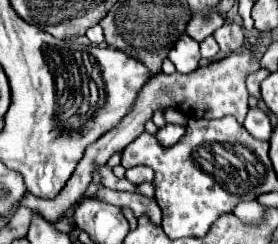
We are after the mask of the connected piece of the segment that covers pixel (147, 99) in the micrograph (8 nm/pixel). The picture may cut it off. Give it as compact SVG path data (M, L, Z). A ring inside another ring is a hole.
M236 52L218 62L208 64L204 68L198 68L190 74L174 72L172 76L166 76L166 74L154 76L152 82L146 82L144 90L140 90L140 98L136 98L136 102L132 104L132 110L120 120L120 126L108 130L108 134L100 136L92 146L88 146L88 150L84 152L84 158L80 160L78 168L74 170L72 178L70 178L70 182L64 186L64 190L56 198L44 200L44 198L36 198L32 194L24 194L22 202L18 202L18 206L26 206L26 208L42 214L46 220L56 222L62 216L62 212L72 208L84 196L88 184L92 182L92 174L96 172L96 164L108 162L108 158L114 152L124 150L132 140L136 140L144 132L146 120L150 120L156 110L166 112L166 110L174 108L174 110L184 112L190 118L194 118L194 116L196 118L222 118L222 116L230 114L230 116L238 118L238 122L242 124L246 118L246 112L249 110L250 97L244 80L248 74L252 74L260 68L260 58L262 58L262 54L258 54L258 52Z

